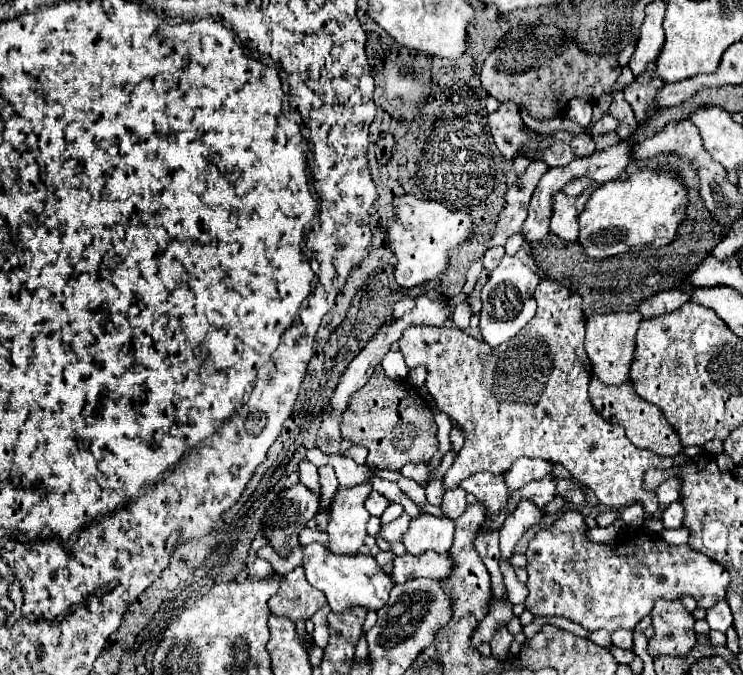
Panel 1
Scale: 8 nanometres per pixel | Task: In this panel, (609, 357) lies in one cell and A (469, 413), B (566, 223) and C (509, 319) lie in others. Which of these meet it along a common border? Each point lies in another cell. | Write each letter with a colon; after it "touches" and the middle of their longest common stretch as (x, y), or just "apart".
A: touches (585, 349)
B: apart
C: apart

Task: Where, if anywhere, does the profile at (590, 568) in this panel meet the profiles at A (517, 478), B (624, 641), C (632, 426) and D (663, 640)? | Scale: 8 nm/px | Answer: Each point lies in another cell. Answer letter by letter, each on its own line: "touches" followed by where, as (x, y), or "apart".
A: apart
B: touches (622, 627)
C: apart
D: touches (663, 600)

